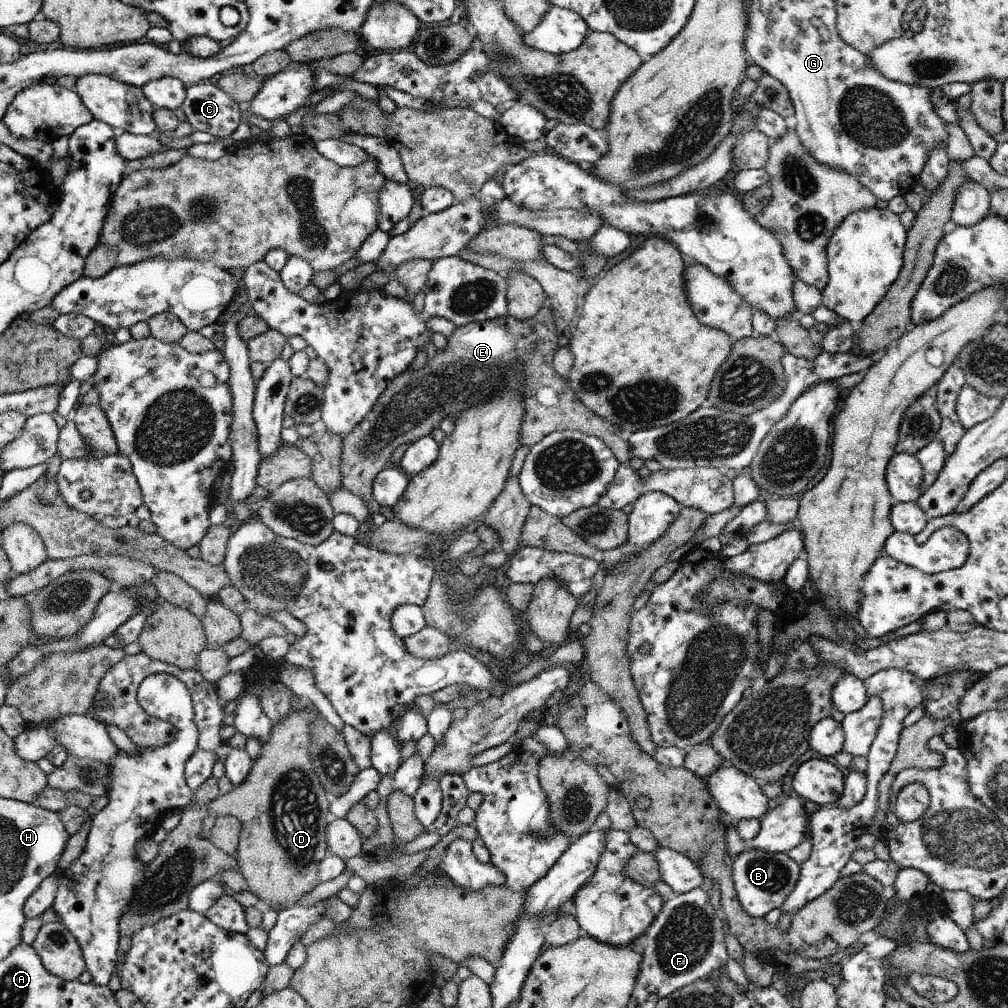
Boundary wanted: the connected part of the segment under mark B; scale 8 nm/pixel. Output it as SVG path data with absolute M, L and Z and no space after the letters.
M744 849L733 860L733 883L742 908L751 917L765 917L771 910L780 909L799 879L801 866L788 853L773 853Z

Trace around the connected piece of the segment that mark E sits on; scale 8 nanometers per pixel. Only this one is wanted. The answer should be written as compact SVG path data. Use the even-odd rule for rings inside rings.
M544 304L542 308L532 317L526 320L518 320L510 314L492 320L476 321L458 327L449 337L447 347L441 353L437 350L433 360L426 363L425 368L412 370L409 368L397 377L394 377L386 390L381 394L377 404L370 410L353 432L342 438L341 486L348 489L353 495L359 496L366 504L370 502L373 495L373 482L377 474L386 466L391 465L389 459L392 452L402 446L405 442L414 442L420 437L430 435L434 428L438 428L440 420L445 416L455 418L466 409L496 397L505 389L505 376L510 373L518 373L521 378L521 391L525 402L525 415L520 431L521 445L528 445L529 448L540 442L545 436L554 431L580 431L587 435L594 435L599 438L616 455L618 462L628 463L631 456L631 446L627 440L620 438L620 431L616 425L600 418L591 410L588 410L581 400L576 396L573 388L569 385L566 376L561 377L553 367L553 356L560 348L558 335L555 331L555 318L550 306ZM540 388L550 388L558 396L558 404L546 406L538 400L536 392Z

